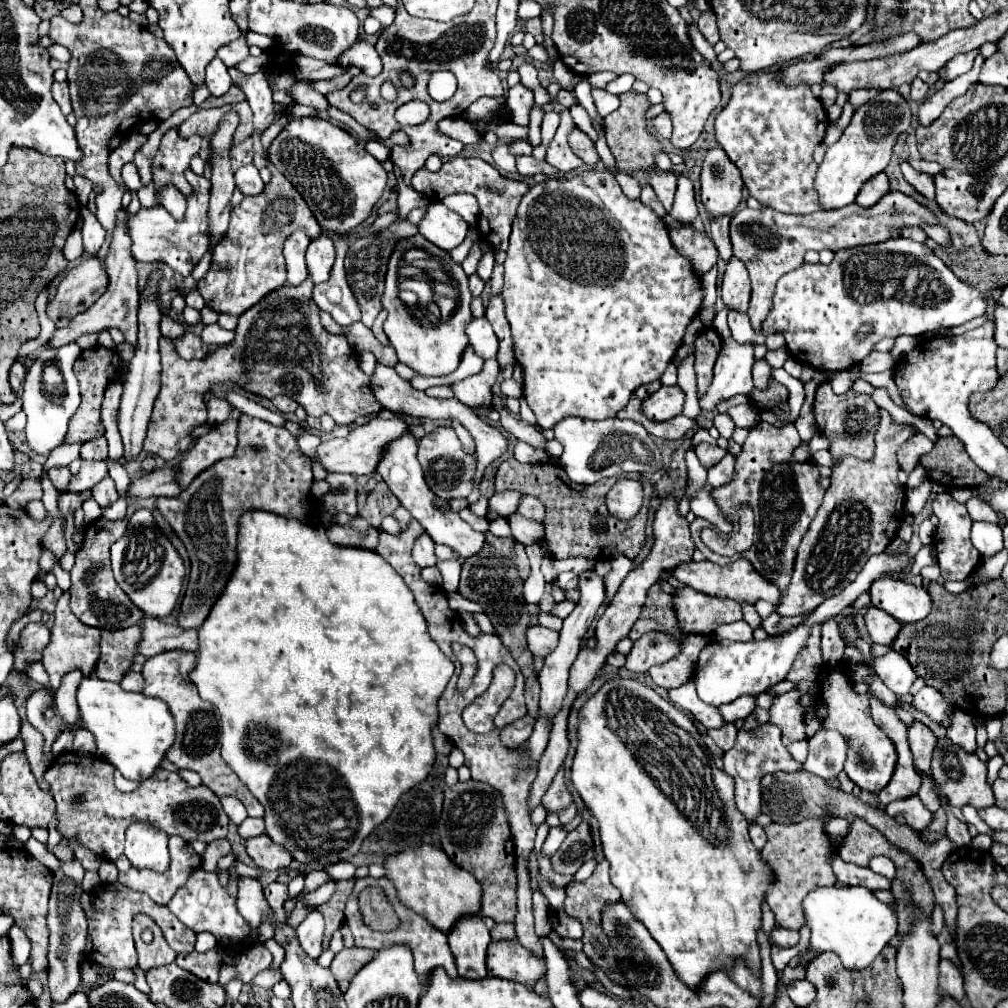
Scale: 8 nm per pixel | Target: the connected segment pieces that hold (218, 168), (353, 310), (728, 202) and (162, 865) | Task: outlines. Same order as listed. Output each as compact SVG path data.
M229 113L217 133L211 139L211 167L213 167L213 177L211 177L211 199L209 199L209 227L211 227L211 249L223 239L227 225L229 225L229 213L231 213L231 195L235 189L233 181L233 171L229 165L229 147L231 147L231 137L237 127L239 119L235 113Z
M324 232L330 236L335 248L335 267L331 269L331 279L327 283L319 283L313 289L313 299L321 311L327 311L337 323L343 327L360 321L361 312L349 285L347 285L347 271L343 257L348 250L348 237L346 234Z
M721 147L705 155L701 171L701 201L711 217L729 215L741 201L743 181L739 169Z
M145 823L131 824L125 833L125 857L137 869L167 871L169 867L167 835Z

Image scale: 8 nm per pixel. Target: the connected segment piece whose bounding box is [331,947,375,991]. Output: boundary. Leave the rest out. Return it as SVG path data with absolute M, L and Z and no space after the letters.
M363 947L343 949L335 955L335 959L331 963L331 971L333 971L341 991L347 991L347 987L351 983L349 979L353 979L373 959L373 955L375 955L373 949L363 949Z

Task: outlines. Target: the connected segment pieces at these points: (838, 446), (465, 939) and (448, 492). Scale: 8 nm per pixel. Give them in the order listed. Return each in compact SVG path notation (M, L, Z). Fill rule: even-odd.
M823 383L815 395L813 415L815 415L815 423L821 431L821 435L825 435L829 439L829 453L835 459L833 467L839 465L839 459L843 459L843 455L851 455L851 457L859 457L859 459L873 457L875 427L879 427L879 407L875 405L875 401L869 395L859 395L859 393L835 395L831 391L831 385Z
M469 915L467 919L459 919L459 923L455 923L455 927L449 931L449 947L461 977L487 977L485 955L489 943L489 929L485 927L481 915Z
M437 427L437 431L425 435L419 441L419 455L417 457L423 467L427 485L437 497L455 499L455 497L467 497L473 491L477 459L475 459L475 455L467 455L463 451L453 427Z

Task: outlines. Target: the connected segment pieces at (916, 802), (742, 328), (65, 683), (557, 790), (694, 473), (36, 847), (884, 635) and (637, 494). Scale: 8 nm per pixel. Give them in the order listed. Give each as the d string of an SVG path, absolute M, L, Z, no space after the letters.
M911 795L911 799L899 799L899 803L889 803L885 813L891 817L901 815L911 829L915 827L915 831L923 831L933 819L933 813L923 807L919 795Z
M729 309L729 327L731 327L733 337L735 337L739 343L753 341L756 345L760 345L764 344L767 338L764 334L755 335L753 329L751 329L749 317L747 317L745 313L739 313L739 311L731 311L731 309Z
M71 671L71 675L65 675L61 679L59 691L55 693L55 703L57 703L57 709L59 709L61 717L65 719L65 723L79 721L79 709L77 709L77 701L75 701L75 691L79 687L79 681L81 681L79 671Z
M561 769L561 771L555 775L549 791L543 795L541 805L545 807L547 813L559 815L559 813L565 811L571 803L573 803L573 799L571 799L571 793L567 791L567 787L565 787L565 783L563 783L563 769Z
M689 447L685 451L685 463L687 463L687 493L683 493L683 501L679 503L679 513L681 515L689 513L689 503L695 497L695 491L707 487L707 471L699 463L693 447Z
M31 837L31 839L25 843L25 851L27 851L31 857L39 859L47 869L51 869L51 871L57 871L57 869L59 869L59 863L61 863L61 861L47 849L47 845L39 843L35 837Z
M877 607L867 609L865 625L871 641L881 645L891 645L901 629L901 623L897 619L891 619L891 615L887 615L883 609L877 609Z
M619 479L607 493L607 509L611 515L629 521L633 519L643 503L643 485L631 479Z

